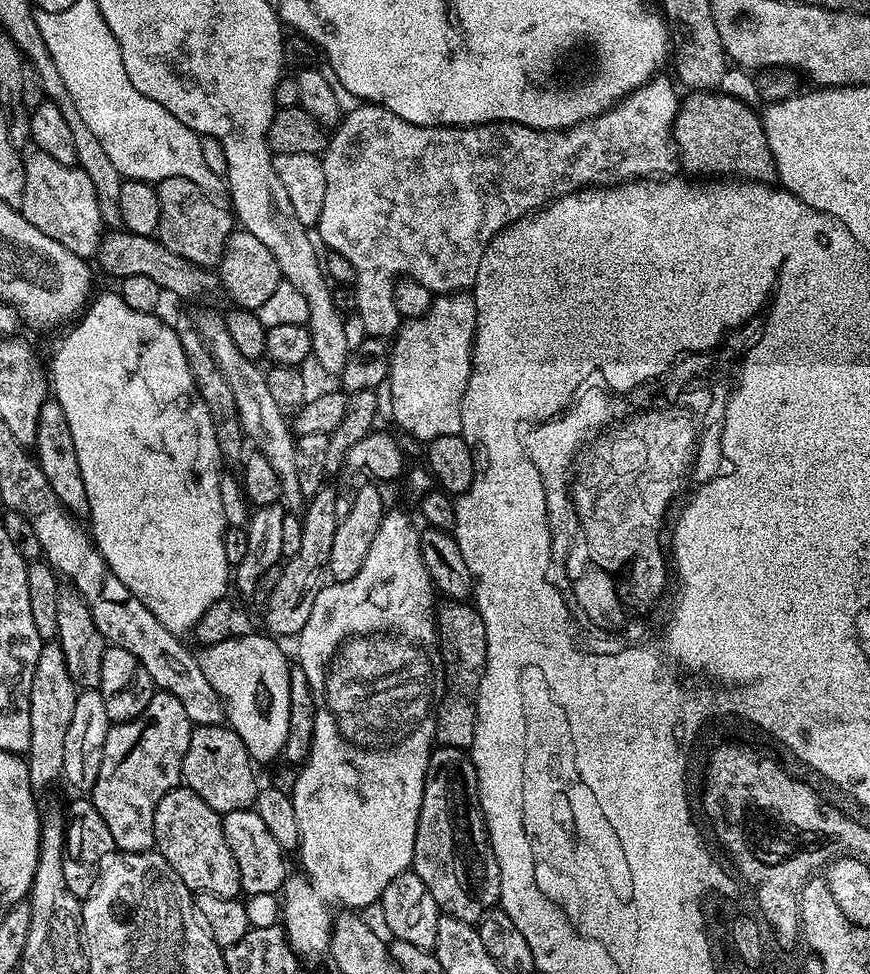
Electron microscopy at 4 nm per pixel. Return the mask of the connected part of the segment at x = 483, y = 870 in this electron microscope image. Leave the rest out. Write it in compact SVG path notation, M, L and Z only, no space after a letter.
M436 746L432 749L422 790L422 810L418 814L418 834L414 838L411 871L426 882L426 890L430 890L434 902L445 916L475 925L499 905L500 867L488 842L488 827L484 824L484 812L480 809L478 778L472 758L463 748Z

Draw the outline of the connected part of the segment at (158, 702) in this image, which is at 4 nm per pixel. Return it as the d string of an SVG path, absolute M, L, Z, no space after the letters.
M159 690L153 691L150 706L146 706L138 718L109 727L102 750L102 766L98 766L98 782L94 782L90 799L98 814L102 814L102 822L106 822L110 838L114 838L119 851L150 852L155 849L154 810L165 794L181 783L182 762L186 746L190 746L193 727L192 720L186 714L186 706L182 706L174 694Z

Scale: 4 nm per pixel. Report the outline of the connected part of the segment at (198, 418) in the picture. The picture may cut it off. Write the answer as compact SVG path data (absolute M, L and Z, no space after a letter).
M116 290L104 292L95 300L96 297L79 317L80 324L73 323L73 328L65 334L64 341L52 360L50 388L54 399L62 406L62 410L66 410L66 422L70 422L74 451L78 453L78 470L82 470L82 482L86 482L86 498L90 498L88 516L90 521L92 520L92 543L108 563L108 569L143 602L146 610L150 610L150 614L154 614L154 618L158 618L158 622L162 622L166 630L170 630L175 636L183 637L184 632L191 633L195 629L198 618L202 618L202 614L206 614L206 610L210 610L216 600L225 599L227 592L224 591L228 586L230 588L230 565L226 560L226 551L223 550L226 525L222 514L220 489L222 459L218 438L215 437L217 421L214 414L207 409L206 402L200 399L190 366L187 365L186 354L183 353L178 334L171 323L163 324L158 318L159 315L151 312L130 310L130 306L126 306L126 302Z

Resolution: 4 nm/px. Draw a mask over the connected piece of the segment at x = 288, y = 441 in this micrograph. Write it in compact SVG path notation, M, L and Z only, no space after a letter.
M204 312L194 320L196 332L208 345L212 352L213 360L222 372L222 377L230 386L230 392L234 396L235 415L239 421L245 439L262 453L263 457L274 469L278 476L280 486L280 503L290 514L301 513L306 506L306 499L302 494L298 483L298 474L295 465L295 437L287 422L285 413L274 406L274 398L266 387L266 372L257 361L244 357L238 351L238 346L230 342L230 330L226 326L224 316L216 312Z

